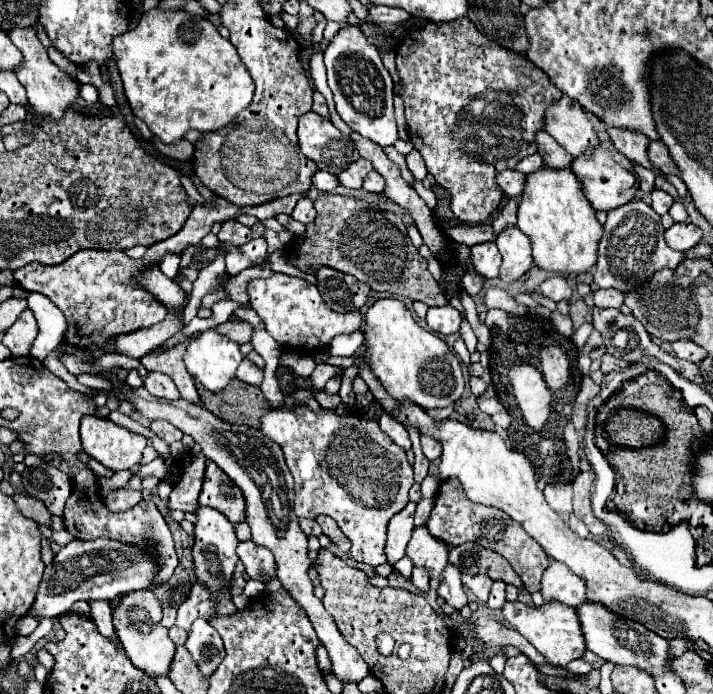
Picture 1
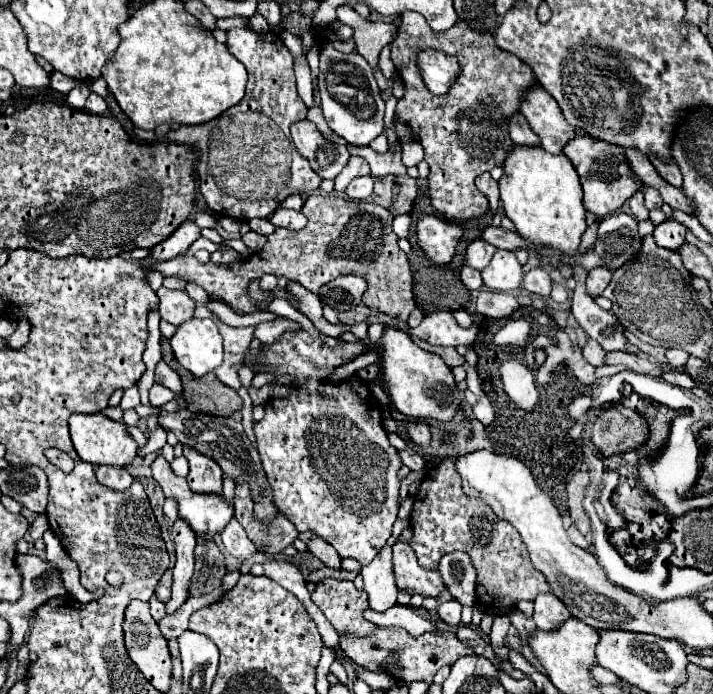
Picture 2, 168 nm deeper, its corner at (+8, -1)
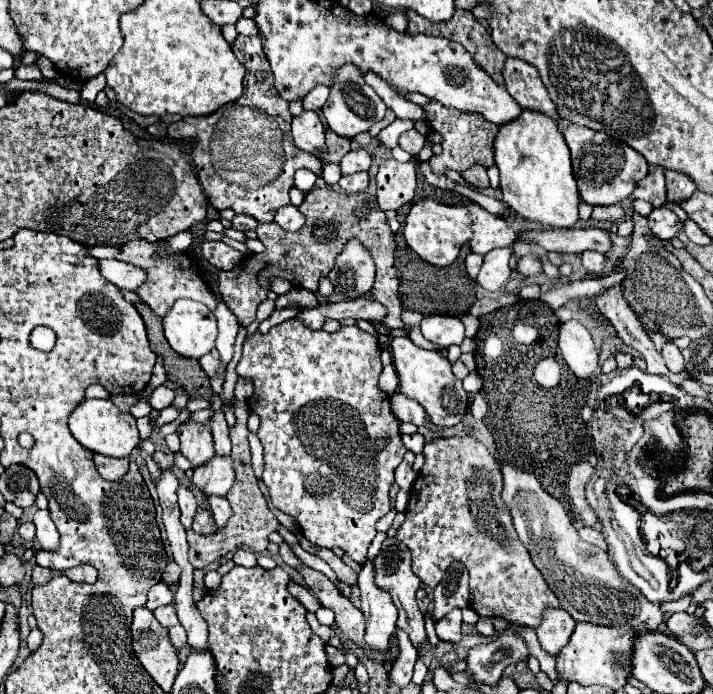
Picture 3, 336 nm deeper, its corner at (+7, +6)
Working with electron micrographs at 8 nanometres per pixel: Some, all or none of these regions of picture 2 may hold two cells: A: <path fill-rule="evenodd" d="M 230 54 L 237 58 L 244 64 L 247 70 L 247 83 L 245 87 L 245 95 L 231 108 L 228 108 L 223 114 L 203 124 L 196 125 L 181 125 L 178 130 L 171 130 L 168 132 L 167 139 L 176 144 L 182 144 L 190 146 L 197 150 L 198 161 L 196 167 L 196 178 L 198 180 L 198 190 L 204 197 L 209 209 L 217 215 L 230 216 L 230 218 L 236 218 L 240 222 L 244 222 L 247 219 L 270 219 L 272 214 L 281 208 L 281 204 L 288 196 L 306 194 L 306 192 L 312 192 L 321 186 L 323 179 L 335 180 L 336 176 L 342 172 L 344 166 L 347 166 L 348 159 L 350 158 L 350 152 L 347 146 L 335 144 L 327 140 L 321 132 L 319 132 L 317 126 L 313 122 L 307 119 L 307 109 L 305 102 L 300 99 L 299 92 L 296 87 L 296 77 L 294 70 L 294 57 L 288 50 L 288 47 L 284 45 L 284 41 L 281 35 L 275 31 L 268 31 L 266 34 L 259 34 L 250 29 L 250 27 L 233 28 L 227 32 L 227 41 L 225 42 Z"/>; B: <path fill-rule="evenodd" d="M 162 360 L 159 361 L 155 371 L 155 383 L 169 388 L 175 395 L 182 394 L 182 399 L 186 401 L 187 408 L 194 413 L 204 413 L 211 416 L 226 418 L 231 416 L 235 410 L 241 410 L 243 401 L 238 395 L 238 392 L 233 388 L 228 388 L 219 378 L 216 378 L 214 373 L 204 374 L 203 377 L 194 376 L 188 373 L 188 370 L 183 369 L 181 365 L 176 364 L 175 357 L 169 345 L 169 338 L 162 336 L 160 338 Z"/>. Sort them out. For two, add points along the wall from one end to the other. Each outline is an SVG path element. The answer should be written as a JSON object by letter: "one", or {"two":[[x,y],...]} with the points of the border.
{"A":{"two":[[306,119],[296,121],[289,128],[290,139],[295,150],[323,178]]},"B":{"two":[[162,360],[179,376],[181,393]]}}

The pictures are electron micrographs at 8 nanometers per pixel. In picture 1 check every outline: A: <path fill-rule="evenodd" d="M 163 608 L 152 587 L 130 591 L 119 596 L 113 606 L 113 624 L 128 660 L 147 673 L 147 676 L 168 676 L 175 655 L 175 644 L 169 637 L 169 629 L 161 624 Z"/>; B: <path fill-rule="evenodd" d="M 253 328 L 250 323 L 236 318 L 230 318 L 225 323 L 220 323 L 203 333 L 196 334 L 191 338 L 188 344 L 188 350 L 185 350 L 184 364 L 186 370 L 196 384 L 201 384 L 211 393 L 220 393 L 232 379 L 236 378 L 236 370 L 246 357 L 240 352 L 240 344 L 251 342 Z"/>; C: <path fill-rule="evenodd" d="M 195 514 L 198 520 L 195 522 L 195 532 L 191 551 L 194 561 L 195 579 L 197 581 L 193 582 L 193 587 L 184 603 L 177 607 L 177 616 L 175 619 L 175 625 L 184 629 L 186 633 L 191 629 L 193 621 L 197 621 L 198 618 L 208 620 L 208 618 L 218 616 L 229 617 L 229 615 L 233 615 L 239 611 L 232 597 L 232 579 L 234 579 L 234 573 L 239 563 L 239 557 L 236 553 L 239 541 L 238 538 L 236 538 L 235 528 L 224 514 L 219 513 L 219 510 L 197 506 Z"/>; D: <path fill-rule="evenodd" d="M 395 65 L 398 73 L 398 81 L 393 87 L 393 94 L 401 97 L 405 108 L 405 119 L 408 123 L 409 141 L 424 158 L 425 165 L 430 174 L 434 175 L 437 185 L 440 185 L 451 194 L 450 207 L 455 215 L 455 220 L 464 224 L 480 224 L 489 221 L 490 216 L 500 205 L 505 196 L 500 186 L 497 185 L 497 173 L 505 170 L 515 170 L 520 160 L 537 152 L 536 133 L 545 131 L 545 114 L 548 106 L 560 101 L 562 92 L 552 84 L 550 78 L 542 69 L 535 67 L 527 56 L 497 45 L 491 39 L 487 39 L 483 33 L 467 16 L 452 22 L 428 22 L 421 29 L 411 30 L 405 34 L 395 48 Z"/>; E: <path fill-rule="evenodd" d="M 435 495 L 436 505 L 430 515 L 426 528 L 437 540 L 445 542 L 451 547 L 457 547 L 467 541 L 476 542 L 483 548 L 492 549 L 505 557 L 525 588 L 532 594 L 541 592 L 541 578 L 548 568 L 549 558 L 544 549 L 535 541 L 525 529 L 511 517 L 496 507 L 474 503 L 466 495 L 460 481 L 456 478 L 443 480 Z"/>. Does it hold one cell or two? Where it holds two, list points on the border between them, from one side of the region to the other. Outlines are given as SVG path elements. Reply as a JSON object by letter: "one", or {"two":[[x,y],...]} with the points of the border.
{"A":"one","B":{"two":[[211,329],[222,333],[239,344]]},"C":{"two":[[196,582],[201,584],[213,597],[211,617]]},"D":"one","E":"one"}

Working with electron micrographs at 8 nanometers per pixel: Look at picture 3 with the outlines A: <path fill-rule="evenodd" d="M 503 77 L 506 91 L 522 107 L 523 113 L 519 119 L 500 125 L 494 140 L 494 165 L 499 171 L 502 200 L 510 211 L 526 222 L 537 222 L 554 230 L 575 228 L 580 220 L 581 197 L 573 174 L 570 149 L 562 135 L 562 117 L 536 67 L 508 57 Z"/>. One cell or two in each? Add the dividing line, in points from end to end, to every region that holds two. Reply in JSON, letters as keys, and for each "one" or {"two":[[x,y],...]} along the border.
{"A":{"two":[[523,110],[536,110],[560,124]]}}

